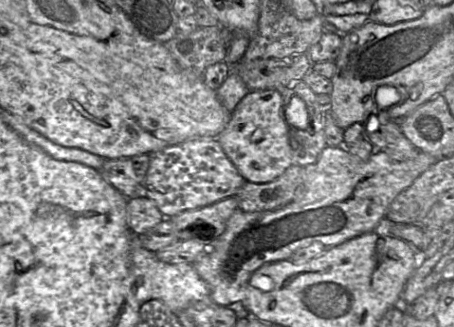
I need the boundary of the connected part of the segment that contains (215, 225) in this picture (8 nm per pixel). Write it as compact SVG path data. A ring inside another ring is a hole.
M229 197L206 207L185 210L166 219L172 221L180 240L212 240L225 231L229 218L238 209L236 198Z

